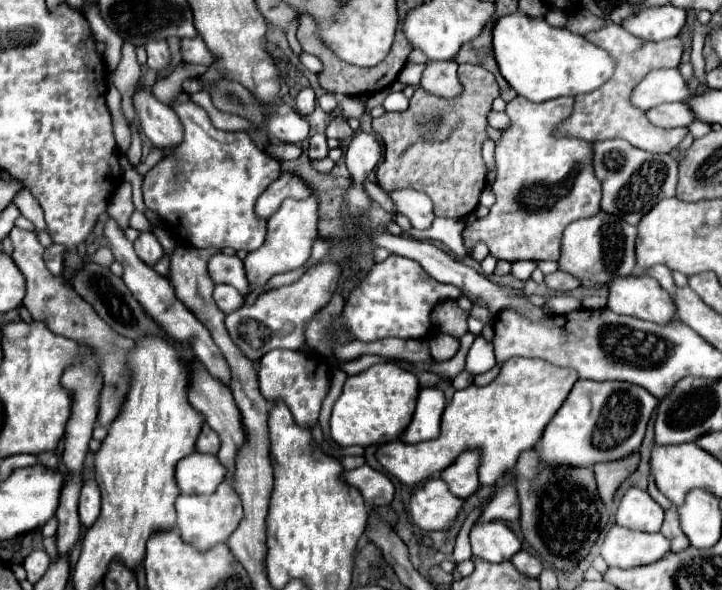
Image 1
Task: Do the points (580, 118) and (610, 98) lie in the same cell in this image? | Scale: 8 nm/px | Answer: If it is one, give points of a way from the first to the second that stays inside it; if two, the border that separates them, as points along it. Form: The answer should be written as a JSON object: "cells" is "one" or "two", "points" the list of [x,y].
{"cells":"one","points":[[600,118]]}

